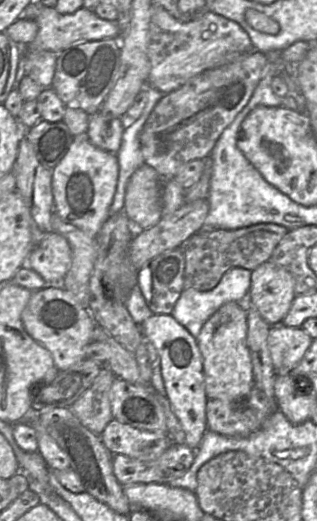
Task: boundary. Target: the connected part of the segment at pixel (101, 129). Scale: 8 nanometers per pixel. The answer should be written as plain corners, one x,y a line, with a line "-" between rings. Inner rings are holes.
97,111
89,115
86,136
96,147
117,154
124,132
124,120

